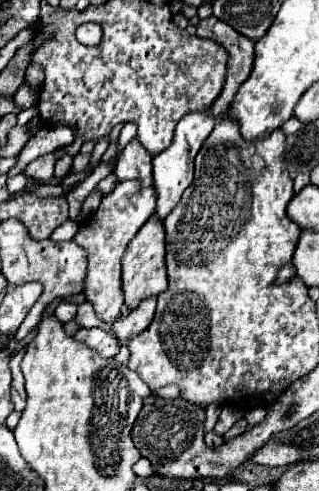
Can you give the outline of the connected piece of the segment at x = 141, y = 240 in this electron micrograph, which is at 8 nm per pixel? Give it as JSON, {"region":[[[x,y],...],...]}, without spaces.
{"region":[[[152,214],[146,224],[140,228],[140,232],[132,238],[128,244],[124,256],[122,256],[122,286],[124,286],[124,302],[130,308],[136,308],[142,298],[158,296],[168,288],[166,278],[166,244],[164,244],[164,222],[156,220],[156,214]]]}

